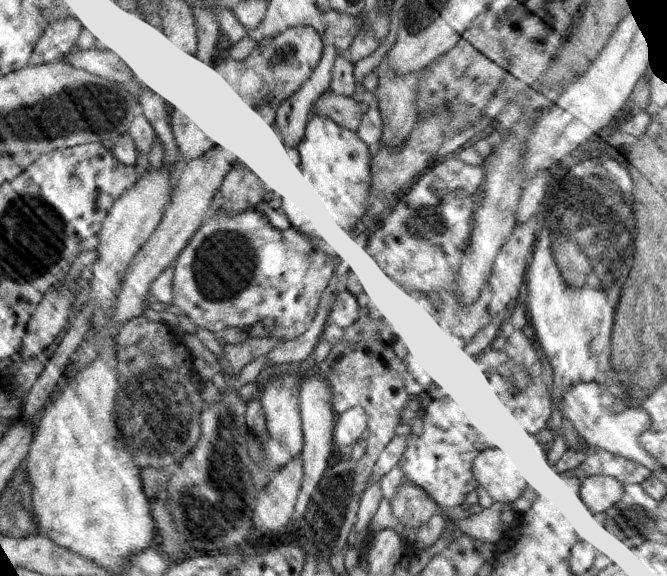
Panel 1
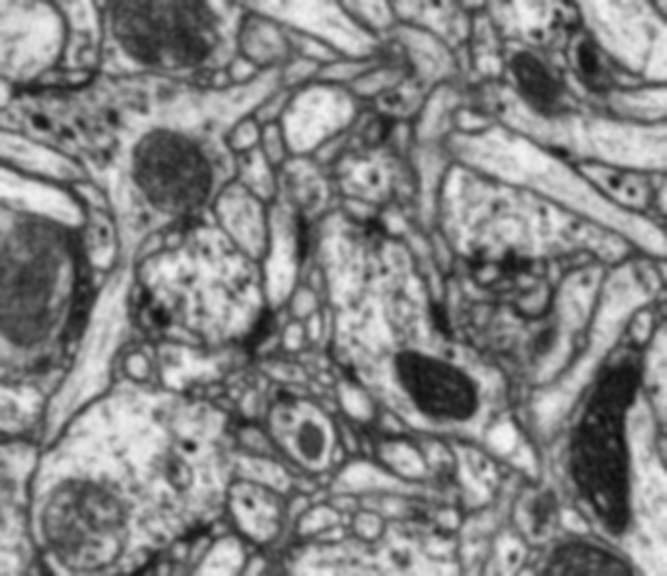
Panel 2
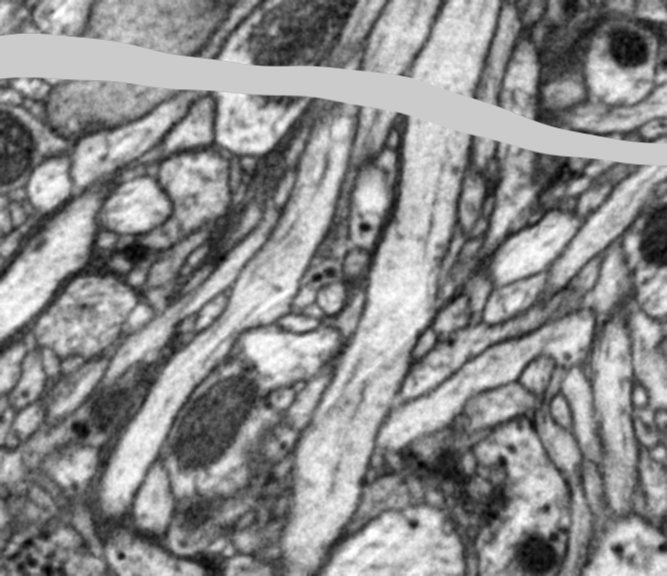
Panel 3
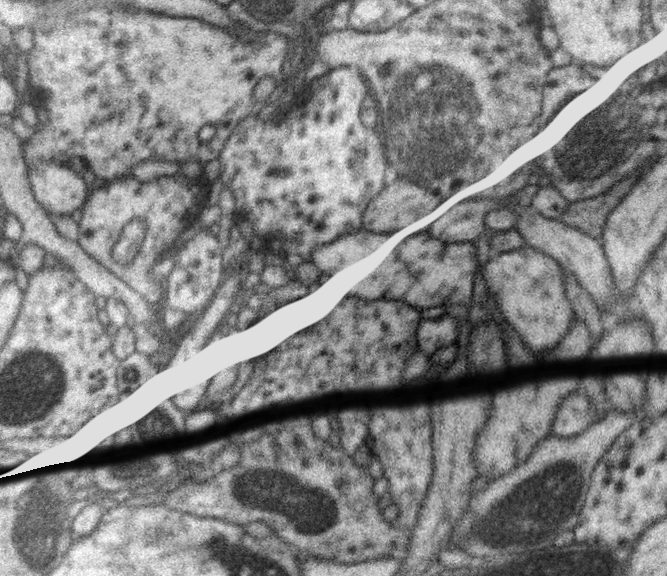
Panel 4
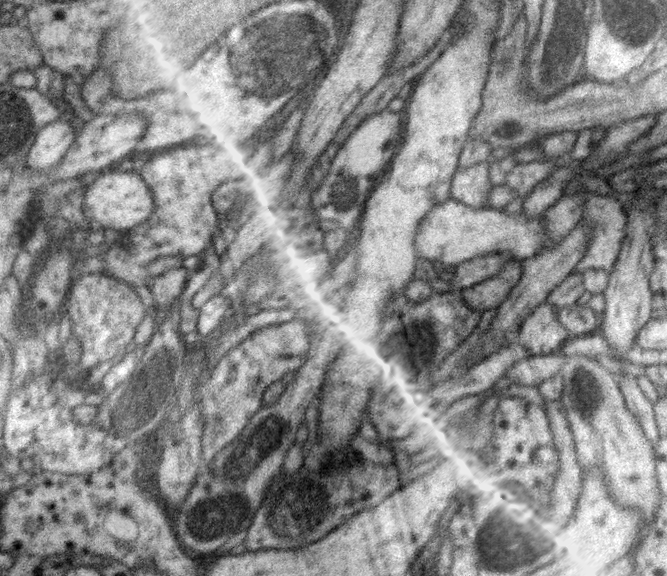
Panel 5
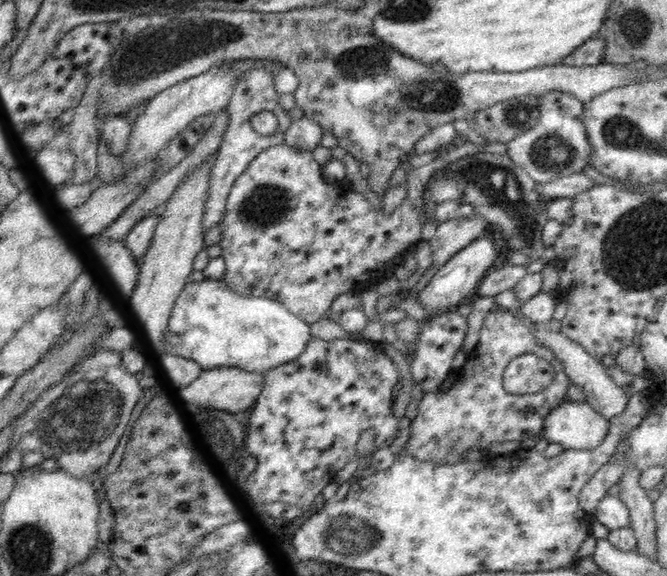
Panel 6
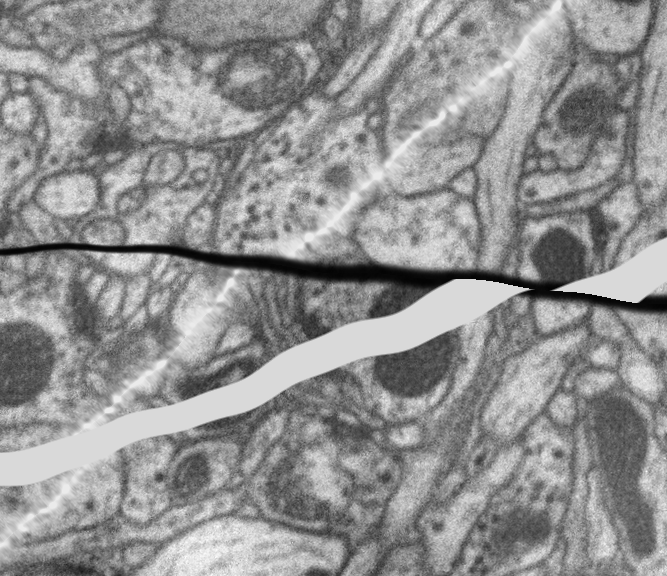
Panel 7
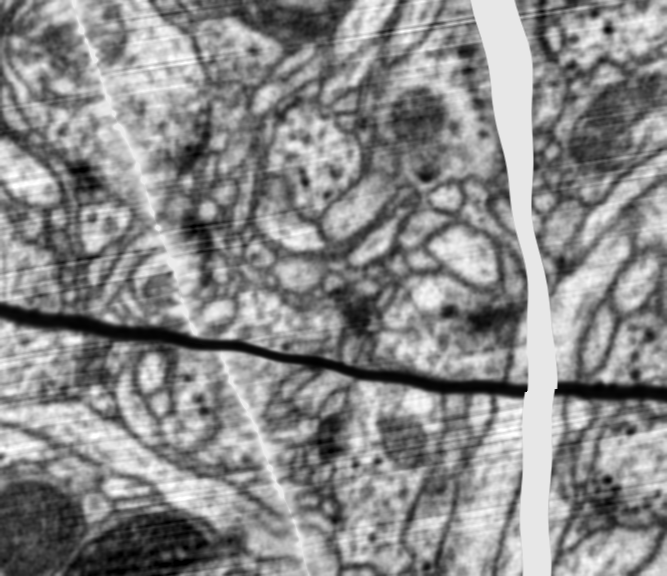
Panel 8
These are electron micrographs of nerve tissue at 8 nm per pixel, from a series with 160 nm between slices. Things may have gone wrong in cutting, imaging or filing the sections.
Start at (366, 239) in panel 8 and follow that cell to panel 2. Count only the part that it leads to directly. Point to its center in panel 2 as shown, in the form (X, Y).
(255, 172)

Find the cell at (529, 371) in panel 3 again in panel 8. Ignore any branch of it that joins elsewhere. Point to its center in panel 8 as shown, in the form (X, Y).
(471, 255)

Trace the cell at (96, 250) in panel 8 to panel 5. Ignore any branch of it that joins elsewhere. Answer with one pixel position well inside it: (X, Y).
(180, 181)

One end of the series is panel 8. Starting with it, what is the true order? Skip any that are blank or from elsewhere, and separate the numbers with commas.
8, 2, 4, 6, 7, 1, 5, 3

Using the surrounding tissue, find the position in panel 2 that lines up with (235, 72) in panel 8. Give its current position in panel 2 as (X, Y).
(113, 365)

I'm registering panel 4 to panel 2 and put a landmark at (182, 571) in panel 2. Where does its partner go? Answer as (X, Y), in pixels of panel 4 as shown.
(34, 137)

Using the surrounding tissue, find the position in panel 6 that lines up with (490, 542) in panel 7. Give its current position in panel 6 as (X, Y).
(213, 29)

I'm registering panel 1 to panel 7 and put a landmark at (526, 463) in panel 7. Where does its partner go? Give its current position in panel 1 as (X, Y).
(87, 206)

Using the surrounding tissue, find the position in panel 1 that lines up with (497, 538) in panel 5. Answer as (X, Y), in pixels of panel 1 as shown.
(31, 252)

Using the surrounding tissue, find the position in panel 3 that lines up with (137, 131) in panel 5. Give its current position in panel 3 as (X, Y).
(136, 142)

